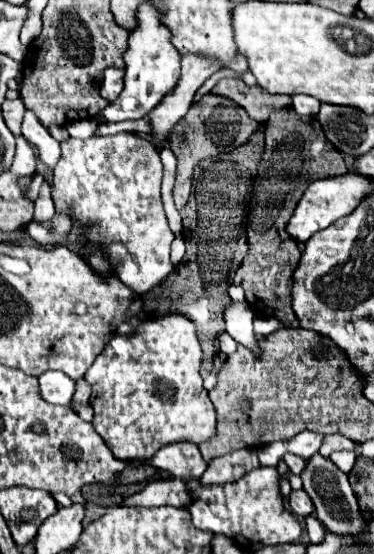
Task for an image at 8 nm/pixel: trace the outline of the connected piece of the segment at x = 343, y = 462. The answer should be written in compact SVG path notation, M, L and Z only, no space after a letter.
M340 450L340 452L330 454L330 458L332 458L332 462L334 462L334 464L338 464L338 468L340 468L340 470L344 470L344 472L348 474L348 472L352 470L352 466L354 466L354 462L356 462L358 454L356 454L354 450Z

